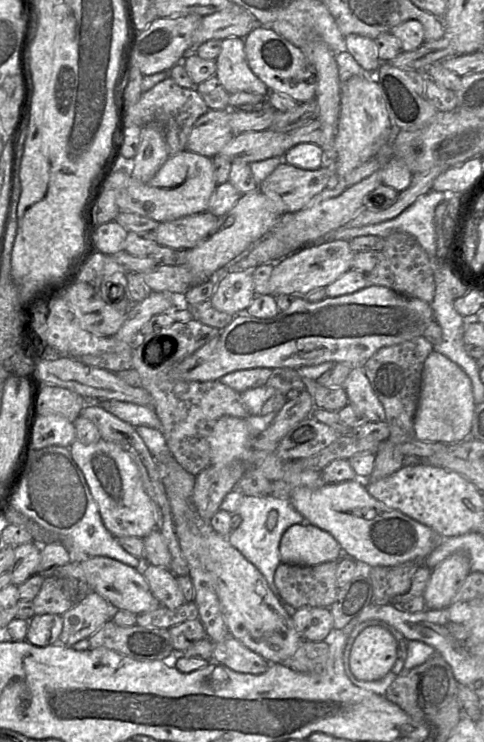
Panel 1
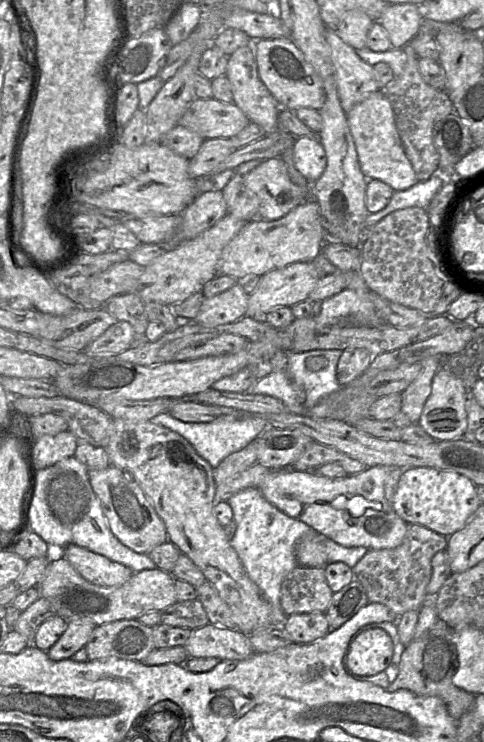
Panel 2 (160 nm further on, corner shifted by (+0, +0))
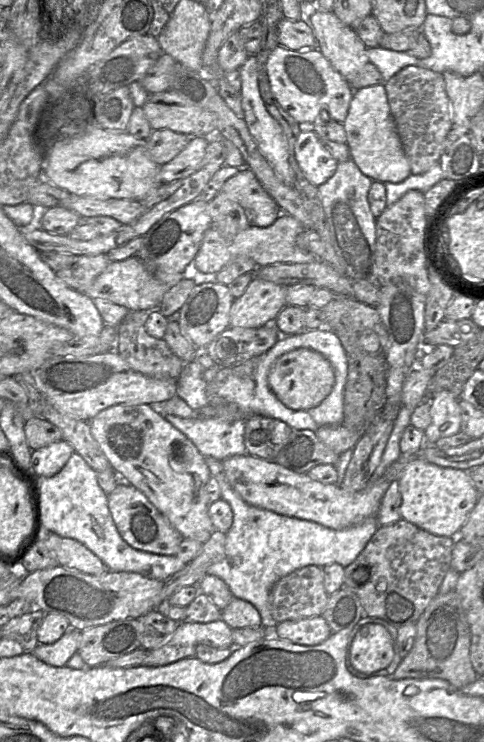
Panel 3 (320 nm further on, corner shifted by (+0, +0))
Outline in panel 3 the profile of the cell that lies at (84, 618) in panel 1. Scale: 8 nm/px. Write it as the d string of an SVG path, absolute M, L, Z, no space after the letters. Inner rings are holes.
M70 629L53 644L38 644L32 653L50 666L66 666L68 660L77 653L80 633L81 631Z

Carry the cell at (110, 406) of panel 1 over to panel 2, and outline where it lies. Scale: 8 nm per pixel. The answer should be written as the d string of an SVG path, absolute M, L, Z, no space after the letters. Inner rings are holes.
M161 413L150 421L184 437L193 446L197 454L205 459L213 469L228 455L245 448L267 427L267 421L262 416L251 416L246 419L221 417L208 423L189 423L180 421L169 413Z

